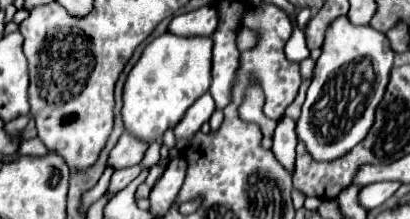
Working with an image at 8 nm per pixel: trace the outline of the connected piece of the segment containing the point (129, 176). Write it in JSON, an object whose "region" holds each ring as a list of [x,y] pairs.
{"region":[[[141,166],[119,168],[119,170],[113,174],[113,178],[111,178],[111,186],[109,186],[109,190],[107,190],[107,192],[117,194],[117,192],[119,192],[119,190],[123,190],[129,182],[133,182],[133,180],[139,176],[139,172],[141,172]]]}

